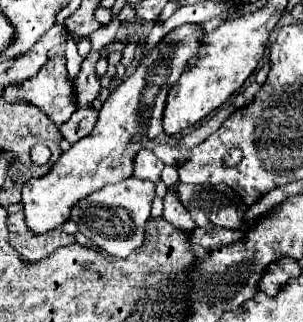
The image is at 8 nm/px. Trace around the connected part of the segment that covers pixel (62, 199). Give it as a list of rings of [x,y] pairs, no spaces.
[[[183,24],[175,30],[171,30],[155,48],[149,50],[149,54],[145,58],[141,58],[137,70],[109,94],[109,98],[103,102],[103,108],[99,110],[99,120],[95,124],[95,130],[87,138],[73,144],[67,152],[63,152],[59,156],[57,164],[49,170],[49,174],[45,174],[43,178],[29,180],[23,186],[21,202],[23,202],[25,220],[27,220],[27,226],[31,228],[31,232],[41,234],[41,232],[59,228],[69,218],[69,208],[75,202],[79,202],[81,198],[85,198],[87,194],[91,194],[95,190],[101,190],[109,182],[119,182],[133,174],[135,154],[143,148],[143,144],[151,142],[155,136],[159,136],[163,132],[161,118],[165,112],[165,98],[169,94],[169,86],[173,86],[173,82],[177,82],[177,78],[183,74],[189,58],[193,58],[193,54],[197,54],[197,50],[201,48],[203,36],[205,36],[205,30],[201,24]]]

